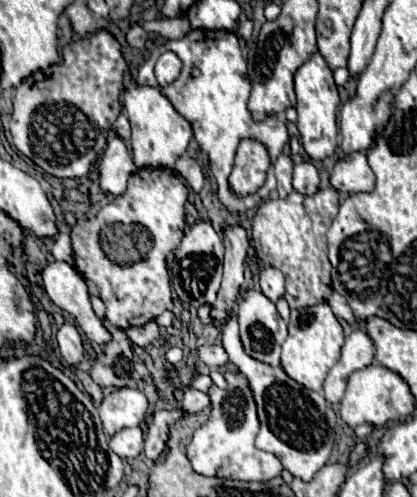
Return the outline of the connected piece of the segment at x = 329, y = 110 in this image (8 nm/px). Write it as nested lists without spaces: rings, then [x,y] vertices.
[[[316,51],[294,75],[294,87],[296,87],[296,111],[298,111],[298,131],[300,131],[300,139],[302,145],[306,149],[306,153],[312,159],[324,159],[334,155],[334,149],[338,145],[338,125],[336,125],[336,111],[338,111],[338,87],[334,83],[334,75],[332,69],[328,67],[328,63],[324,61],[324,57],[320,55],[320,51]]]

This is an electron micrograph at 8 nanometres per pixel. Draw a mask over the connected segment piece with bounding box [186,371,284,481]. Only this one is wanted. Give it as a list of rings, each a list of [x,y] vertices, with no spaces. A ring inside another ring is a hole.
[[[226,371],[224,379],[228,381],[226,389],[212,385],[208,389],[208,397],[212,403],[212,413],[208,421],[196,429],[186,445],[188,461],[192,469],[206,477],[220,479],[238,479],[238,481],[270,481],[282,473],[282,463],[274,453],[266,453],[256,449],[254,439],[260,431],[256,403],[252,397],[252,389],[248,379],[242,373]]]

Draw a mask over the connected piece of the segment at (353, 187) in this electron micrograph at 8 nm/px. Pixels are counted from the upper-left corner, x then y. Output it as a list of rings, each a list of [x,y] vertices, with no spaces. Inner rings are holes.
[[[366,153],[342,155],[330,173],[330,183],[336,191],[358,193],[374,189],[374,173],[366,163]]]

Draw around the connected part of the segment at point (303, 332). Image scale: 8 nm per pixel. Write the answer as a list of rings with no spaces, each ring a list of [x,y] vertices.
[[[328,303],[294,309],[288,321],[288,339],[282,345],[282,369],[288,373],[288,377],[304,385],[306,389],[320,391],[326,373],[340,359],[342,343],[344,343],[342,327]]]

